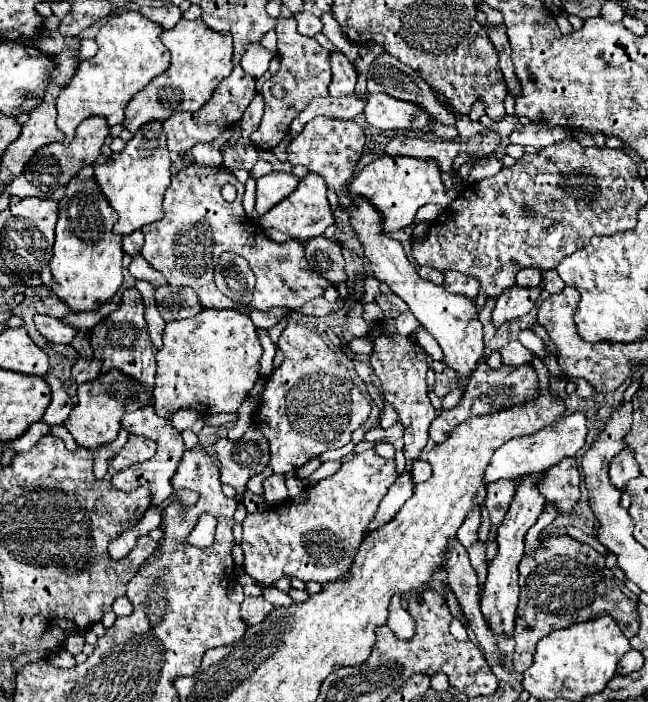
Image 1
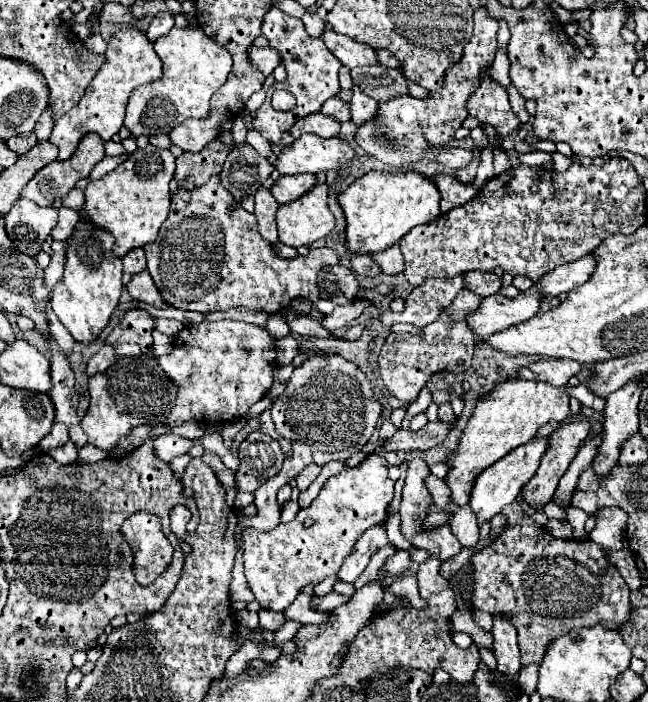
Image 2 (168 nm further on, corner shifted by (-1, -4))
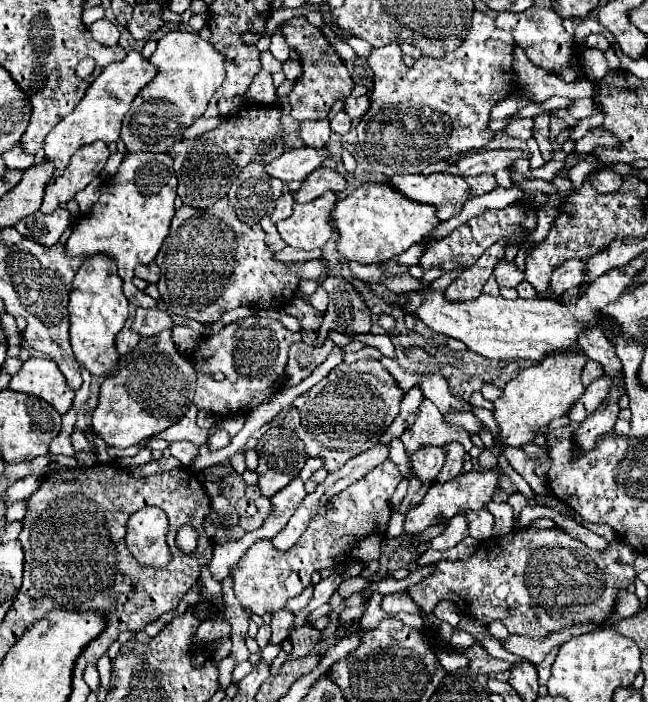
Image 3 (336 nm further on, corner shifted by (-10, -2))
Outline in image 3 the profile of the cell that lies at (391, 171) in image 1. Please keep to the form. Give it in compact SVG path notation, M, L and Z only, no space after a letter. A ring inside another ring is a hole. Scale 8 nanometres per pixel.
M361 184L349 196L337 202L331 212L331 226L339 232L337 252L345 260L359 264L383 264L393 256L405 252L409 246L421 242L439 224L435 206L411 202L387 184Z

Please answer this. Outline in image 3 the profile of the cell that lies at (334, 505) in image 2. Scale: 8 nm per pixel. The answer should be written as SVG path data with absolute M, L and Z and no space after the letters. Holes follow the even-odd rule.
M387 460L371 470L365 478L333 496L329 502L335 506L335 510L327 512L325 516L315 516L305 534L287 552L275 550L271 540L257 540L231 568L233 592L241 606L257 616L263 616L265 612L279 612L289 598L299 596L311 584L313 572L351 560L361 560L365 564L379 560L383 534L391 518L389 498L399 482L399 468Z

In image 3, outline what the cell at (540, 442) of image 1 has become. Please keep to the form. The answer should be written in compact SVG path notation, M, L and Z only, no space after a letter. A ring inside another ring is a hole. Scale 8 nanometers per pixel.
M465 472L445 484L439 484L435 482L427 494L423 496L423 500L409 508L407 516L405 516L405 524L403 524L403 530L407 534L421 534L423 530L427 530L429 526L437 526L439 522L445 522L445 520L451 520L453 516L457 514L463 514L467 510L481 510L485 502L489 502L495 494L495 488L497 488L499 480L497 480L497 474L495 472Z

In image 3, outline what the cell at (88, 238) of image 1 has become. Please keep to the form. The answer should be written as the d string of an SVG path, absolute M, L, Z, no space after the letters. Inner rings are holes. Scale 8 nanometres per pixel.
M95 254L89 256L79 272L73 278L73 290L69 298L69 320L71 320L71 348L73 354L85 370L99 378L113 376L117 372L119 354L115 350L115 336L125 326L127 314L127 298L123 294L123 282L117 276L115 260Z

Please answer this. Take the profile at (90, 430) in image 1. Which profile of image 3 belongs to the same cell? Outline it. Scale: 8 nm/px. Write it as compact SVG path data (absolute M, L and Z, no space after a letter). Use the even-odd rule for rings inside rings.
M163 330L157 338L143 338L137 348L119 358L119 372L103 380L99 404L93 410L93 428L107 446L129 448L145 442L187 414L195 380L193 362L175 350L171 330Z

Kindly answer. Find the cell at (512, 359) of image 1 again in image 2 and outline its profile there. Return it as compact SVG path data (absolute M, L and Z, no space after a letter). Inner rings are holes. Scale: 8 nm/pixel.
M538 360L522 366L518 370L518 378L524 380L542 380L552 386L562 386L570 376L578 374L582 366L576 360Z

